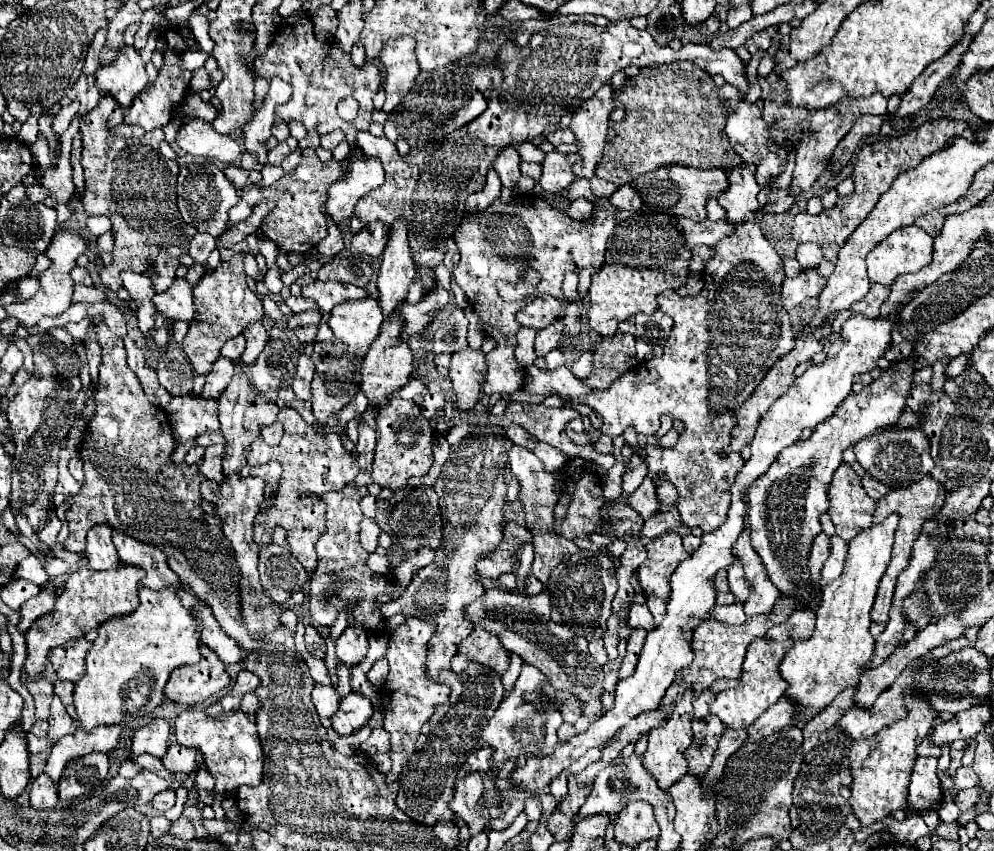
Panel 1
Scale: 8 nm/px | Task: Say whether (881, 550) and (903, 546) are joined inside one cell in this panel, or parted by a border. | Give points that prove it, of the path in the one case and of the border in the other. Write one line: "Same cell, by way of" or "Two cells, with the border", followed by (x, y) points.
Two cells, with the border (872, 524), (879, 524), (885, 517), (892, 514), (899, 516), (899, 524), (894, 534), (892, 557), (884, 577), (879, 583), (873, 604)

